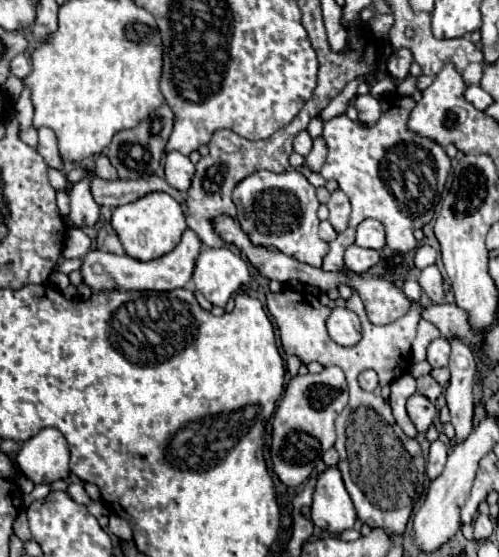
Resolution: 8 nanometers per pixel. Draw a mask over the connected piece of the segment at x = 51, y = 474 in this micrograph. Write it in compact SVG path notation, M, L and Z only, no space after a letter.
M53 427L39 431L21 445L17 467L35 485L69 477L69 447L65 437Z

